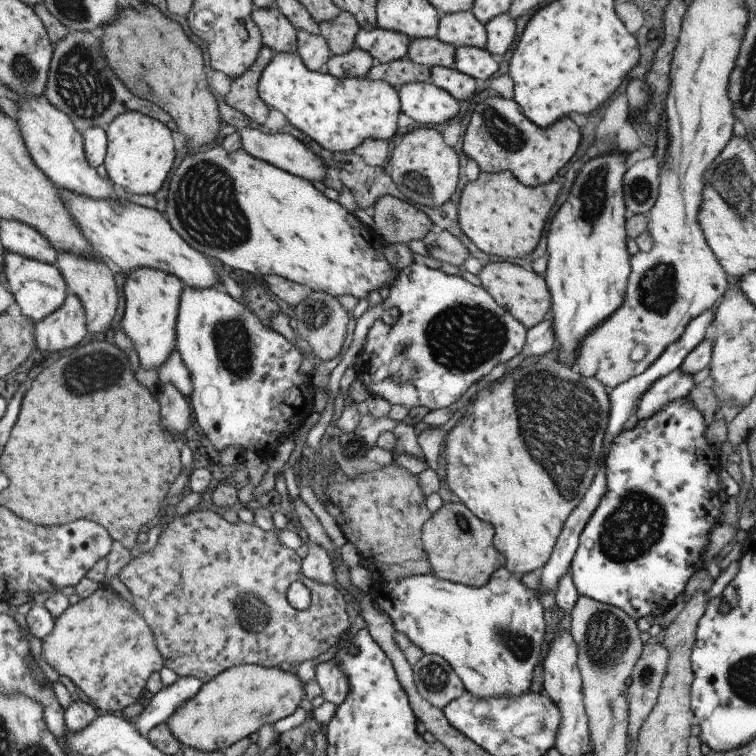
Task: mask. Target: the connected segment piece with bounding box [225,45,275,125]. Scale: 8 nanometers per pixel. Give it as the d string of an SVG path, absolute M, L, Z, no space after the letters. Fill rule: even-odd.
M263 45L252 66L243 75L233 79L231 89L225 95L225 101L230 106L240 110L258 124L266 125L270 112L270 107L260 98L258 83L262 71L274 57L275 52Z

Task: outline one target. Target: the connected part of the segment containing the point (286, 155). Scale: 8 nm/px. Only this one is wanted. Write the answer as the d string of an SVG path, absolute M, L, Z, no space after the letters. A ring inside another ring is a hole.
M244 127L238 132L243 149L253 157L311 183L315 180L323 181L324 176L329 174L324 159L291 134L267 134L250 127Z

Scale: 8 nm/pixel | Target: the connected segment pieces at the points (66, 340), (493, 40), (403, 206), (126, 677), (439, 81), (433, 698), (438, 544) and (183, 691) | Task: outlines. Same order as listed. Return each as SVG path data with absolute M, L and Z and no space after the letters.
M68 292L65 303L58 310L34 324L36 349L60 352L78 346L88 334L86 319L82 301Z
M509 13L499 14L485 24L487 41L484 46L496 58L502 55L512 46L516 40L516 25Z
M382 195L373 206L374 230L387 244L422 240L430 230L436 229L430 212L408 200Z
M103 584L92 595L70 605L55 620L55 628L42 641L46 662L59 676L69 678L97 708L98 712L122 712L126 706L140 701L146 691L146 682L153 672L164 667L162 655L156 648L152 629L133 603L124 599L111 586Z
M454 66L431 67L430 70L430 82L449 92L457 101L468 100L476 92L476 80L466 76Z
M423 655L413 665L413 679L417 693L439 709L466 692L456 671L438 655Z
M462 502L443 504L425 523L421 532L421 542L428 553L431 564L430 574L439 579L462 583L474 588L481 587L491 578L492 572L502 565L502 556L492 546L494 528L492 524L478 518Z
M178 677L170 686L157 692L148 706L144 707L136 725L138 734L147 736L148 731L159 724L166 723L184 703L187 703L203 685L196 677Z

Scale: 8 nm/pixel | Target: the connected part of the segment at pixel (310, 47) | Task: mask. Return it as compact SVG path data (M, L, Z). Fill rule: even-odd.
M298 31L297 53L303 60L306 68L312 71L327 72L326 62L328 62L332 52L322 35Z

